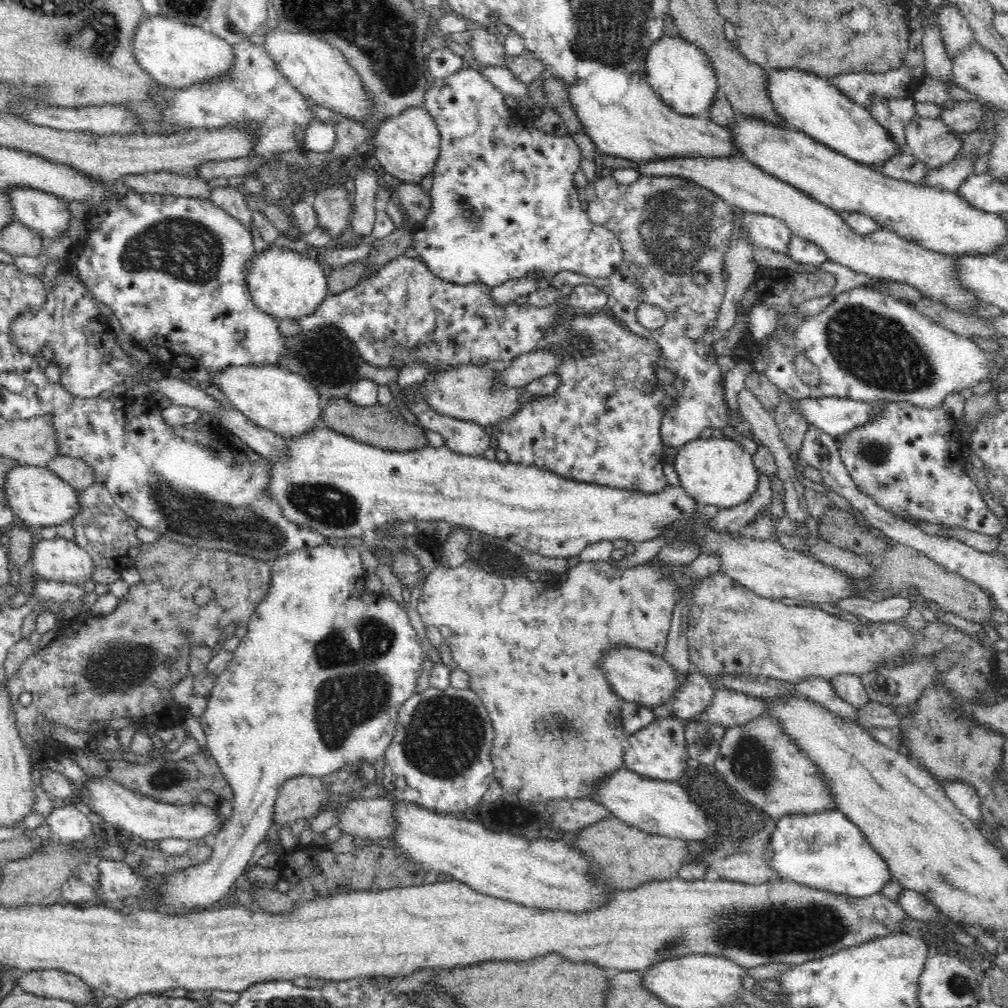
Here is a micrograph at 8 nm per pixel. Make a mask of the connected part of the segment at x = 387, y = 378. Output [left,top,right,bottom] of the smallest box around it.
[280,325,399,399]

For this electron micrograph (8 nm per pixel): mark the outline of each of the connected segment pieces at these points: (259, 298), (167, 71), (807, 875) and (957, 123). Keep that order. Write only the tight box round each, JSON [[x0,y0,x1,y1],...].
[[247,244,329,319],[132,15,235,89],[764,809,892,897],[939,100,986,133]]

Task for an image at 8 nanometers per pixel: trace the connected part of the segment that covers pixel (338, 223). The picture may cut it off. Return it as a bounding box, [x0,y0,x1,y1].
[313,185,350,245]

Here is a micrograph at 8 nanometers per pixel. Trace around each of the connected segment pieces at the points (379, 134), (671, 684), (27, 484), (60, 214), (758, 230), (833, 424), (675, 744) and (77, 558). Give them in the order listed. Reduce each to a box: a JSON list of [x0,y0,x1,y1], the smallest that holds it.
[[370,107,441,183],[601,645,686,708],[3,465,80,529],[6,187,70,240],[740,211,793,254],[794,397,890,438],[623,716,688,781],[31,537,96,585]]

